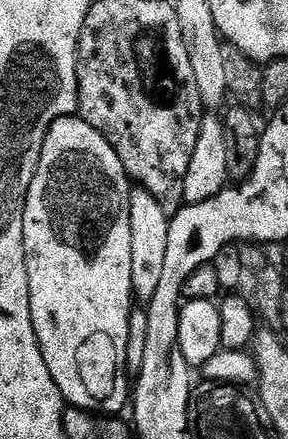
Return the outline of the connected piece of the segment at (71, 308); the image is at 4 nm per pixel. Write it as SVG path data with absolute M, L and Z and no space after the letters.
M67 115L64 119L53 121L49 133L43 142L41 157L37 165L37 173L29 185L27 204L23 214L23 244L27 258L29 273L29 305L33 313L33 329L39 342L41 353L45 357L45 365L49 365L49 373L53 373L53 381L57 381L57 389L63 394L64 400L72 407L80 407L83 411L106 413L112 417L120 414L119 410L129 403L129 387L123 384L123 371L129 345L129 323L133 310L133 241L129 237L128 198L133 190L127 177L127 170L121 165L111 142L93 129L81 117Z

